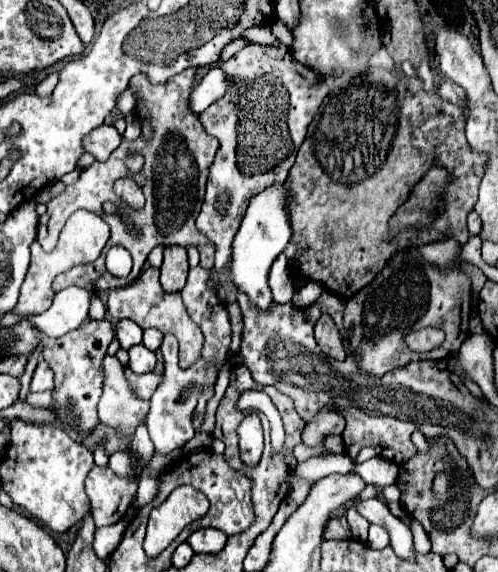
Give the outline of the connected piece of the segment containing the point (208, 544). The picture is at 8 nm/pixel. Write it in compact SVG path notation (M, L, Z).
M202 528L190 534L188 544L192 546L194 554L218 554L226 546L226 534L216 528Z

